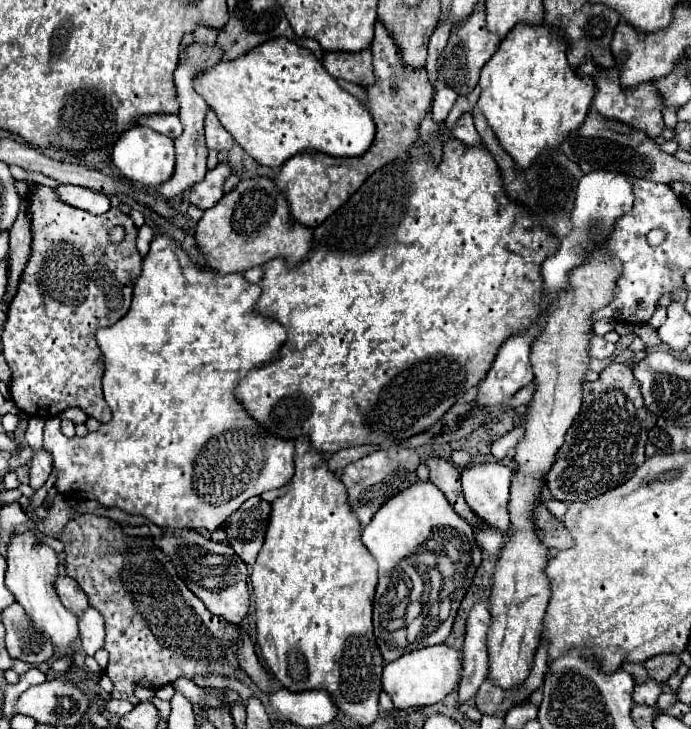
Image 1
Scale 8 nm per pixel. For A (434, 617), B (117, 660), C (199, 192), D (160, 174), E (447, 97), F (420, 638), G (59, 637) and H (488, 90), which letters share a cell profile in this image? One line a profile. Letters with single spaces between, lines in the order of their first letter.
A F
B
C
D
E
G
H

